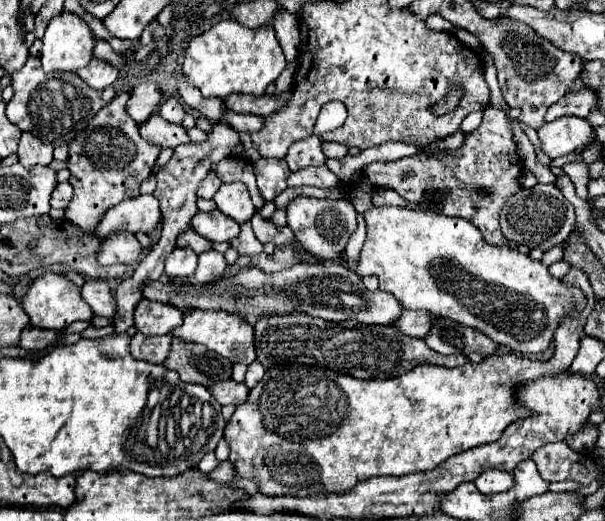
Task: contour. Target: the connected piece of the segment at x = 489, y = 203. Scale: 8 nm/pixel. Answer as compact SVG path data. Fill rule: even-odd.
M492 106L484 110L480 128L470 132L458 150L414 154L394 162L372 162L366 166L366 176L372 180L374 186L392 188L404 194L406 200L410 202L420 202L426 192L444 194L446 202L438 208L442 214L460 216L472 222L482 232L486 242L494 246L510 246L510 248L516 248L516 244L506 242L506 238L502 236L498 214L500 208L506 204L506 198L518 192L520 172L522 172L522 160L516 152L516 142L510 130L510 118L502 110ZM406 172L412 172L412 178L404 178ZM480 188L488 190L490 194L480 196L478 194Z

